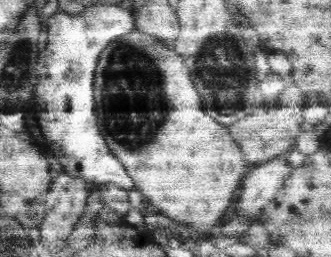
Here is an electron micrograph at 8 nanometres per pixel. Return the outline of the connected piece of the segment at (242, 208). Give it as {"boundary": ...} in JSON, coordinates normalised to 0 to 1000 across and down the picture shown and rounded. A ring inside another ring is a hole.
{"boundary":[[[870,588],[767,638],[734,700],[731,751],[716,782],[716,837],[779,856],[792,829],[785,805],[819,778],[834,743],[846,743],[885,654]]]}

